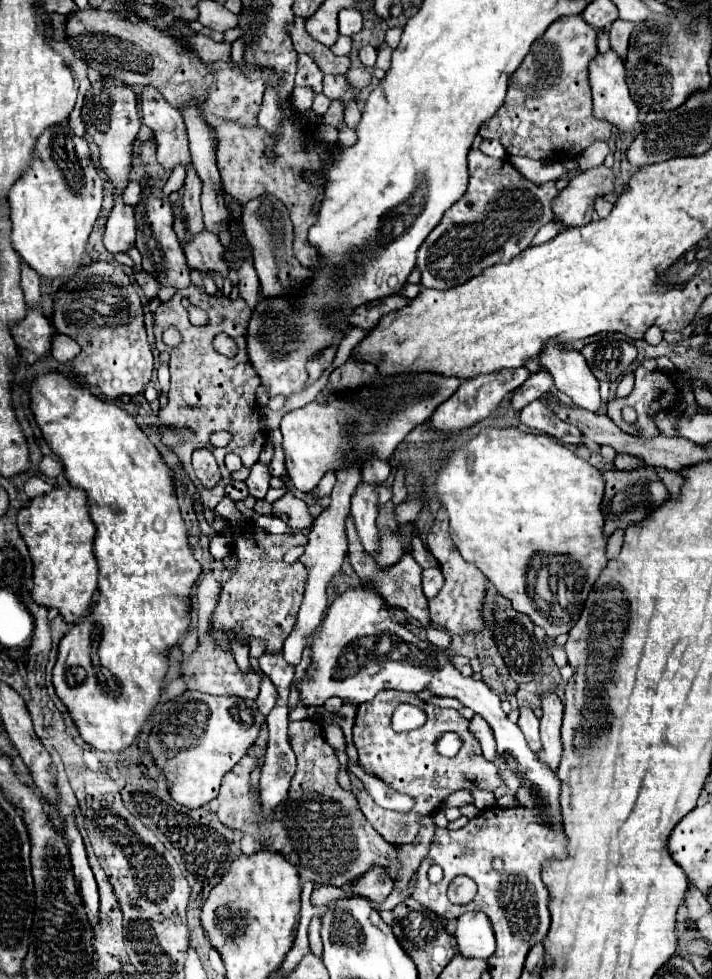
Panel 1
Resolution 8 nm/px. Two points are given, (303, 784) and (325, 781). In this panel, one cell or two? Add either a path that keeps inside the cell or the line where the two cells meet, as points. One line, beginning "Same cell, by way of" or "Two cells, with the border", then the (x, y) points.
Same cell, by way of (314, 779)

